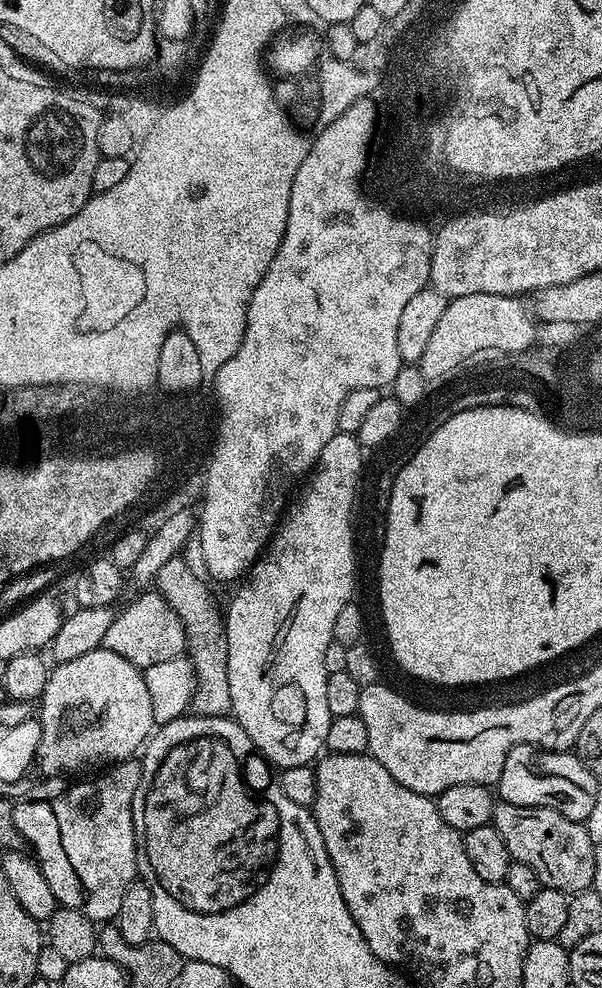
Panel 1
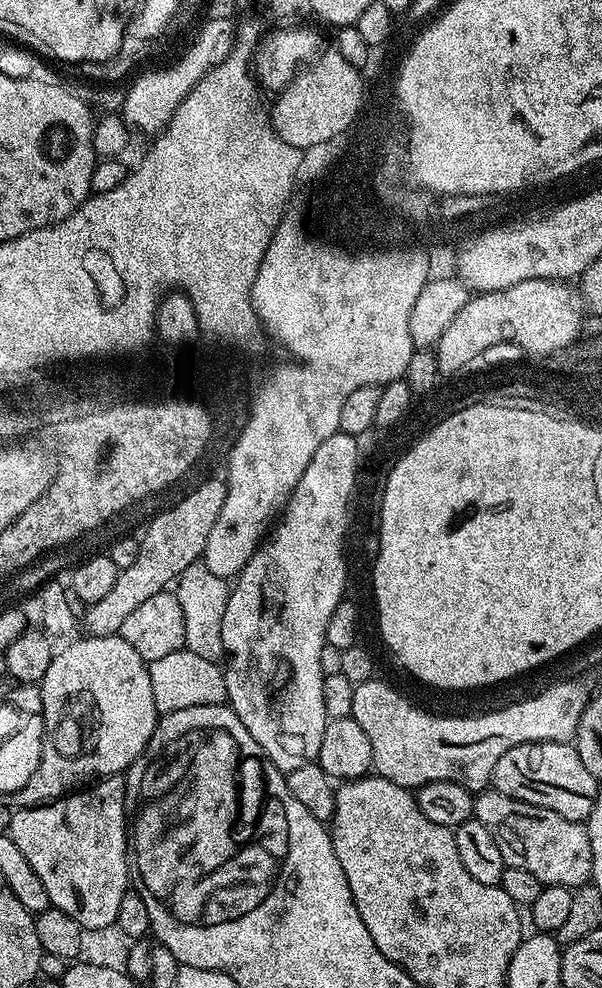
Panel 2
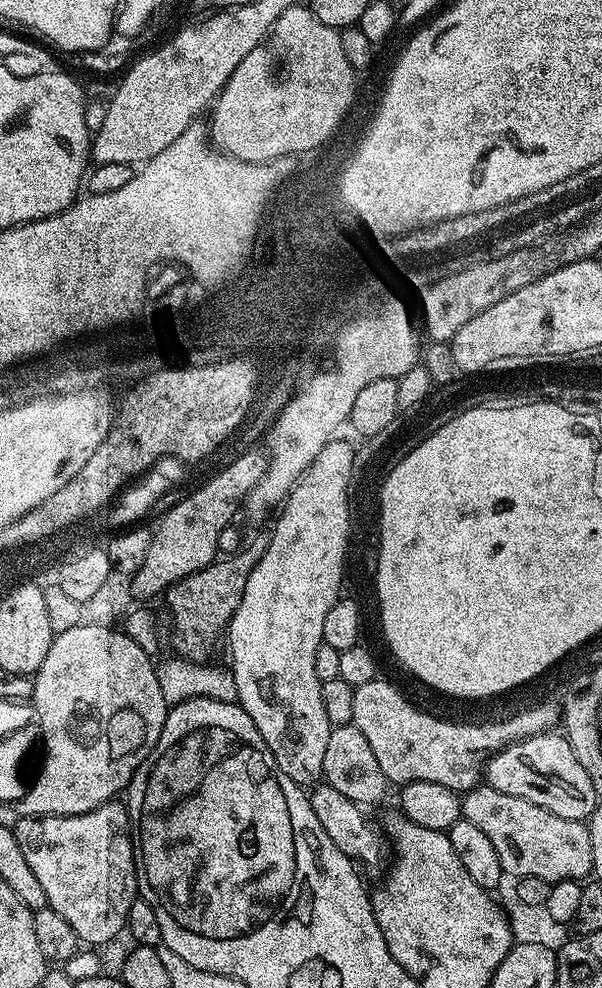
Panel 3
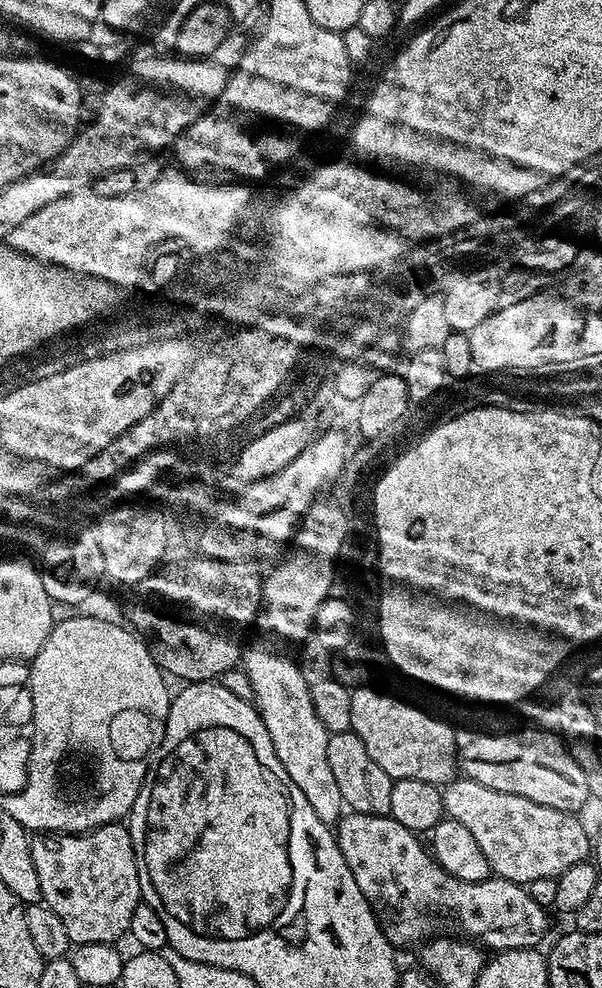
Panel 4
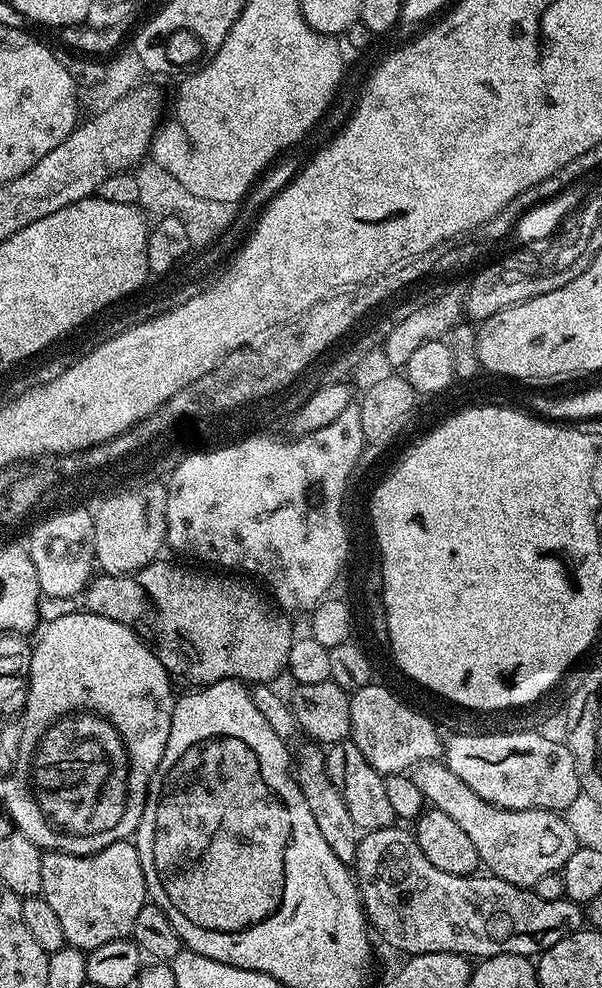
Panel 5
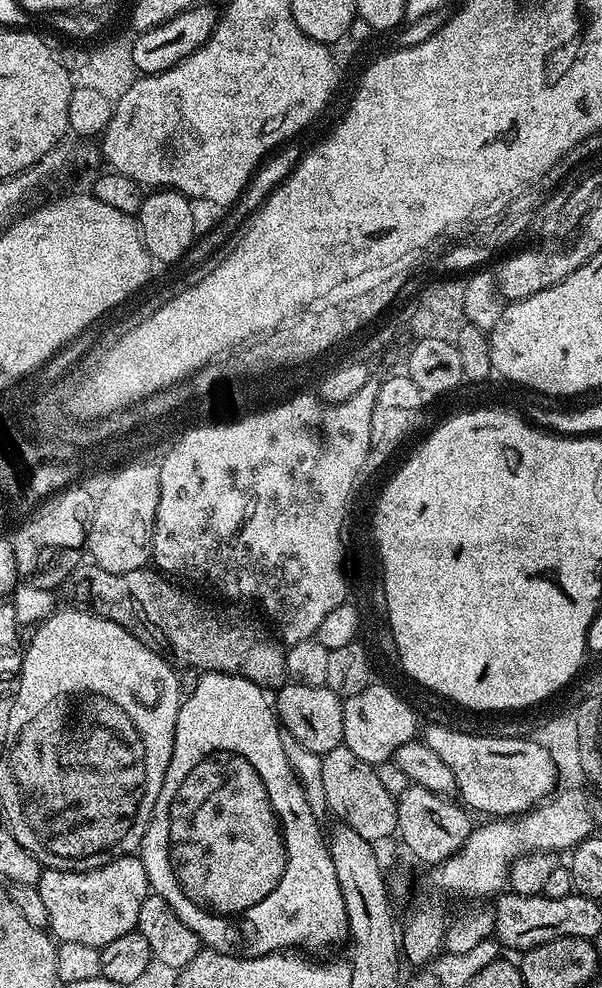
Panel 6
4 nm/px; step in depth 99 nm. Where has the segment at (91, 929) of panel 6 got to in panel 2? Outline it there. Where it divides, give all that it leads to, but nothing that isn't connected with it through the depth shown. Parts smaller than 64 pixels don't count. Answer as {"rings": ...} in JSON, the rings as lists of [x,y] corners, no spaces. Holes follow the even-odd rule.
{"rings":[[[123,775],[97,779],[83,790],[46,804],[15,809],[6,834],[17,844],[18,850],[22,850],[26,862],[34,866],[34,874],[42,878],[42,886],[46,886],[53,908],[70,914],[70,918],[85,930],[111,929],[115,925],[118,906],[122,906],[122,898],[130,891],[130,812],[126,807],[126,780]]]}

